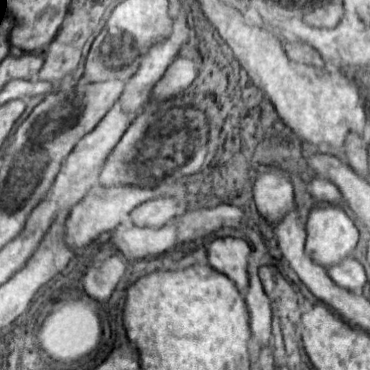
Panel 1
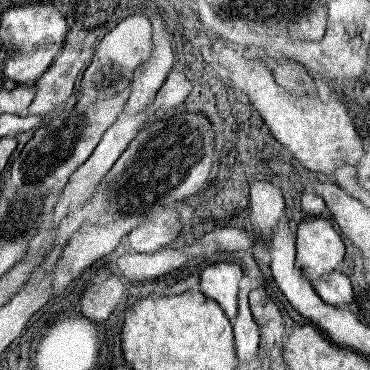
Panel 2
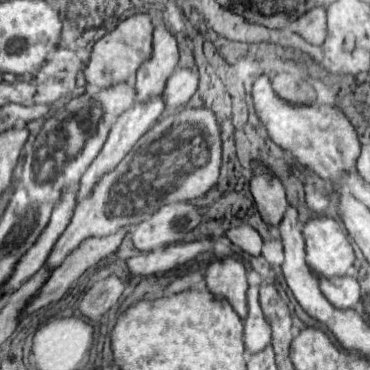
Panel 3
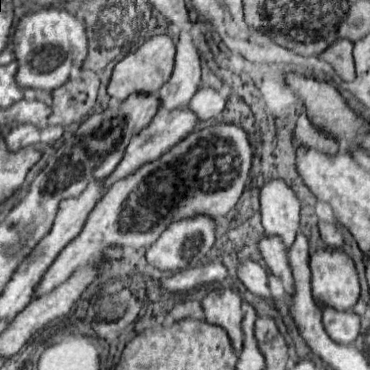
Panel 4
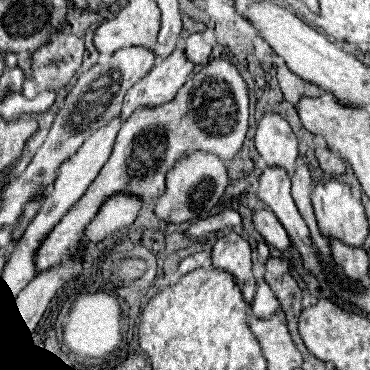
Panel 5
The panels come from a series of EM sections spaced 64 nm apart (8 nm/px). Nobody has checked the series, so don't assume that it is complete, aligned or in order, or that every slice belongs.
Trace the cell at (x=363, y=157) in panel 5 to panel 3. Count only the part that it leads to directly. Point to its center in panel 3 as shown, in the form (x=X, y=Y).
(x=320, y=136)

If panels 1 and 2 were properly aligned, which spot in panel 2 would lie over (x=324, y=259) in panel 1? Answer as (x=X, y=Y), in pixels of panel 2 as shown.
(x=312, y=276)

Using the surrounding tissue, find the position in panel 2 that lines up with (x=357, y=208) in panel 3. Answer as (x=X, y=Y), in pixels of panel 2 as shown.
(x=353, y=208)

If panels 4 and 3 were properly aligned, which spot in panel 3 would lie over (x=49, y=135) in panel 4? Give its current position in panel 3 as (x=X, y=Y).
(x=34, y=113)

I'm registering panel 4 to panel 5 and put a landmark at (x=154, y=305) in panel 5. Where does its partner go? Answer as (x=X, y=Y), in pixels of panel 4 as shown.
(x=137, y=346)

